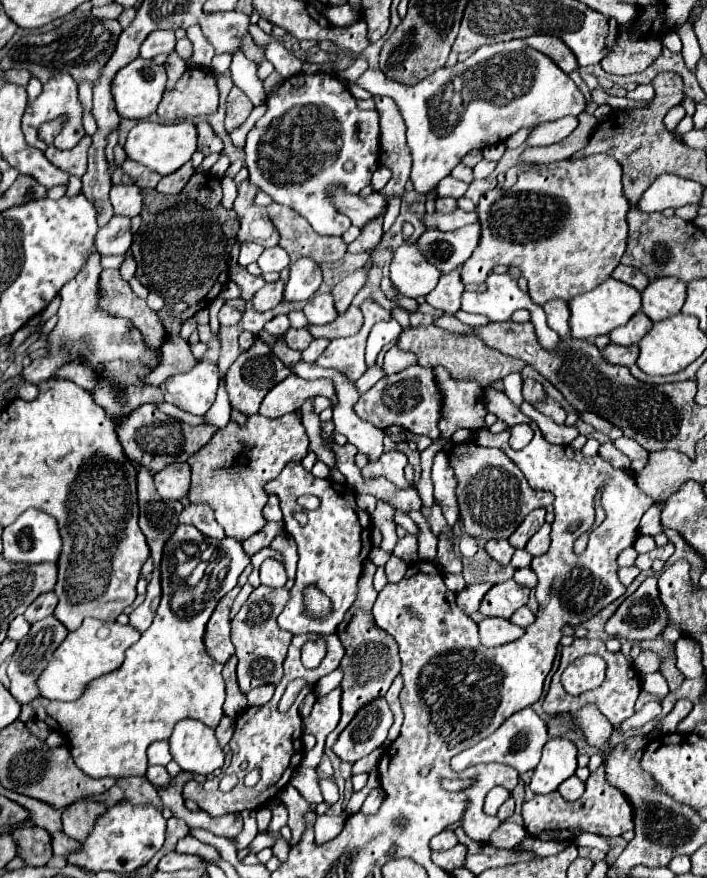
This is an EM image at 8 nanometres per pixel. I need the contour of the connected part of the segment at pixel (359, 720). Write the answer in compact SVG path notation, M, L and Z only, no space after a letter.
M374 699L354 715L354 719L332 745L332 751L342 761L356 763L386 741L392 723L394 717L386 699Z

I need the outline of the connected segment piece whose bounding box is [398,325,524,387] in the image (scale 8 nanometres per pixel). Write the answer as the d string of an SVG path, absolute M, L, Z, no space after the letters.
M436 325L404 329L400 333L398 347L402 351L412 351L418 357L418 365L422 365L422 367L442 365L452 375L456 375L456 379L480 379L480 383L484 383L484 387L490 381L502 379L502 377L506 377L512 371L518 371L520 373L524 369L524 363L520 363L518 359L506 357L506 355L502 355L496 349L490 349L474 333L452 333L452 331L444 331L444 329L436 327Z

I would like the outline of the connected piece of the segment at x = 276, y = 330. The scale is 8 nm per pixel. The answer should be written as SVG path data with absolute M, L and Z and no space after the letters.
M278 315L272 321L268 321L264 329L272 335L284 335L290 329L290 319L288 319L288 315Z

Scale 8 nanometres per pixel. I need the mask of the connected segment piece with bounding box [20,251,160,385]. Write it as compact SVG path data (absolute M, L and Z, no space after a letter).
M92 251L86 265L78 271L76 277L72 277L62 289L60 289L60 309L58 309L58 325L48 335L48 353L42 359L34 359L32 365L24 367L20 377L28 383L38 385L40 381L50 379L52 371L56 367L62 367L64 363L74 361L92 361L92 363L108 363L114 359L128 359L128 361L144 361L156 367L160 363L160 351L150 351L144 341L140 339L140 333L128 319L110 317L98 309L100 293L96 291L96 279L100 275L100 253Z

